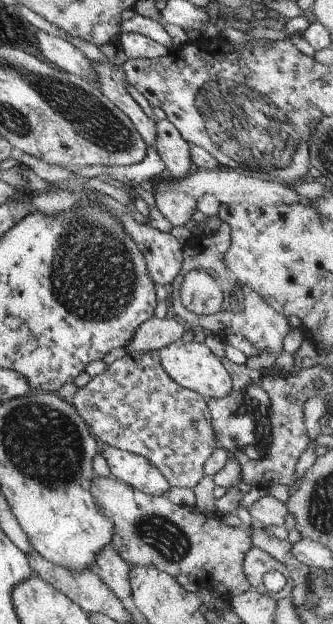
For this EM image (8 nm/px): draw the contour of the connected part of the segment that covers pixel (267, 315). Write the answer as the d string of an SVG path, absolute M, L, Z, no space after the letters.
M186 256L184 262L182 262L182 268L180 272L172 279L170 283L173 295L168 298L167 304L169 313L179 320L188 322L192 327L200 326L210 331L213 335L224 338L226 335L241 334L244 338L248 339L250 344L253 344L258 350L259 354L266 350L266 352L274 352L278 355L282 352L282 339L291 326L288 325L286 317L278 314L257 292L254 292L248 285L242 285L242 304L236 306L236 310L222 309L214 314L192 314L188 312L181 303L177 293L179 286L181 285L183 276L194 268L194 258L192 256Z

